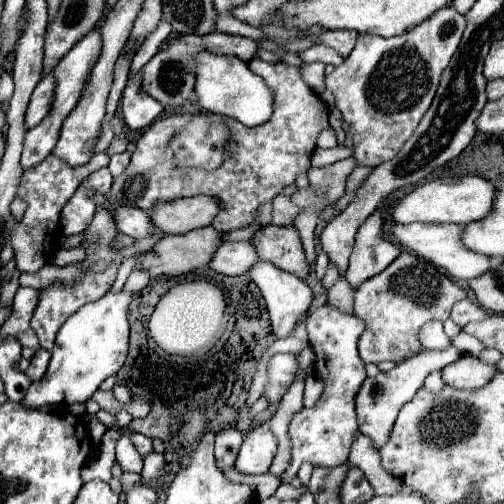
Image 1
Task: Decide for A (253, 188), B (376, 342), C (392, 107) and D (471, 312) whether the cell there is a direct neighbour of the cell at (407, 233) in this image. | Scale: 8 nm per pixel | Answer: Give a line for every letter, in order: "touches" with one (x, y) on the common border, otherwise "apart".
A: apart
B: touches (429, 263)
C: apart
D: apart

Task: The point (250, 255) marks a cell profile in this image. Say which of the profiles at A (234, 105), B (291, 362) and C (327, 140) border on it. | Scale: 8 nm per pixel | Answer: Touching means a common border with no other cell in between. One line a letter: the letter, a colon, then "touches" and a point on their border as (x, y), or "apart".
A: apart
B: apart
C: apart

